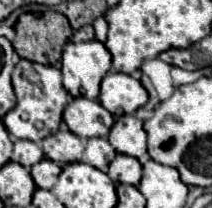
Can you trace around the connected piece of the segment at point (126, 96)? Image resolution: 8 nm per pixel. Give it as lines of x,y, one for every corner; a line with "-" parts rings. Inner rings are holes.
111,73
101,81
101,105
113,115
127,115
135,113
139,107
147,103
147,91
131,75
125,73

